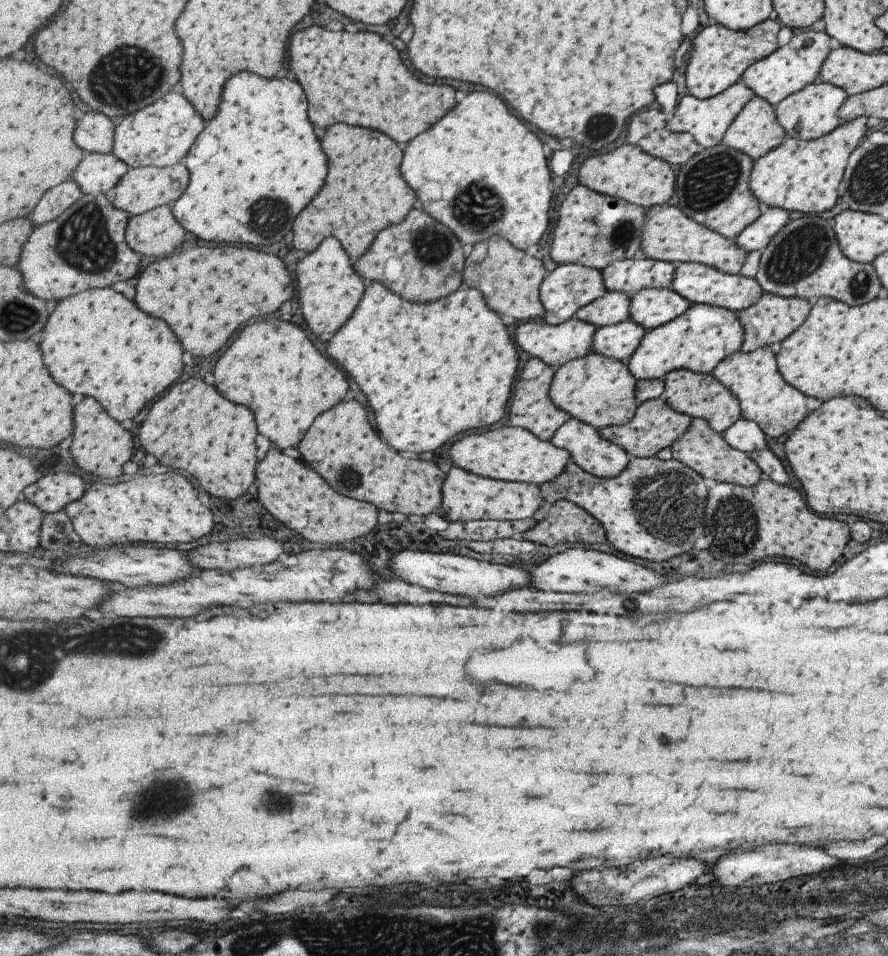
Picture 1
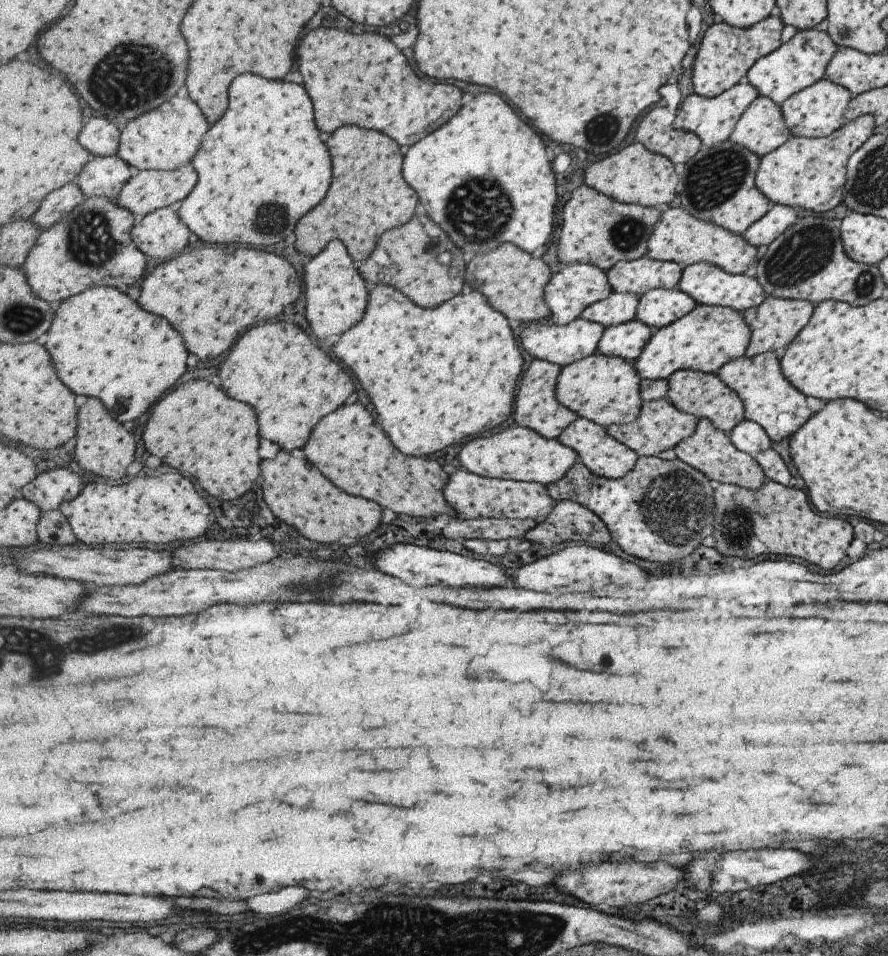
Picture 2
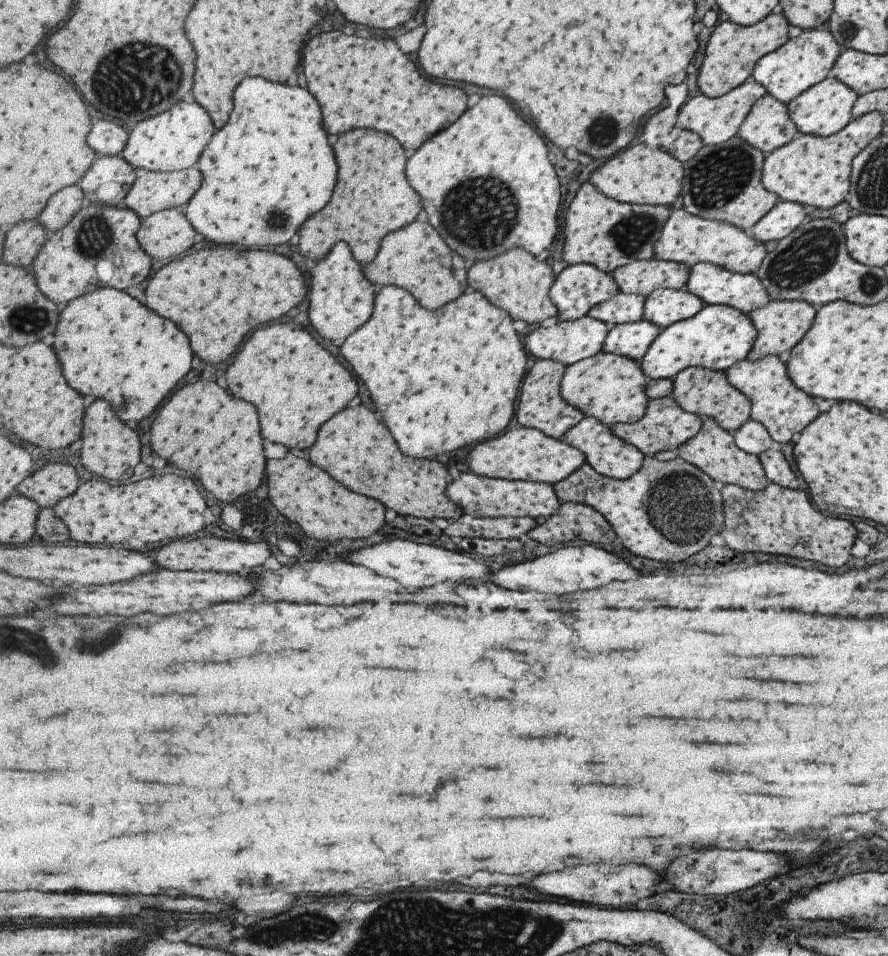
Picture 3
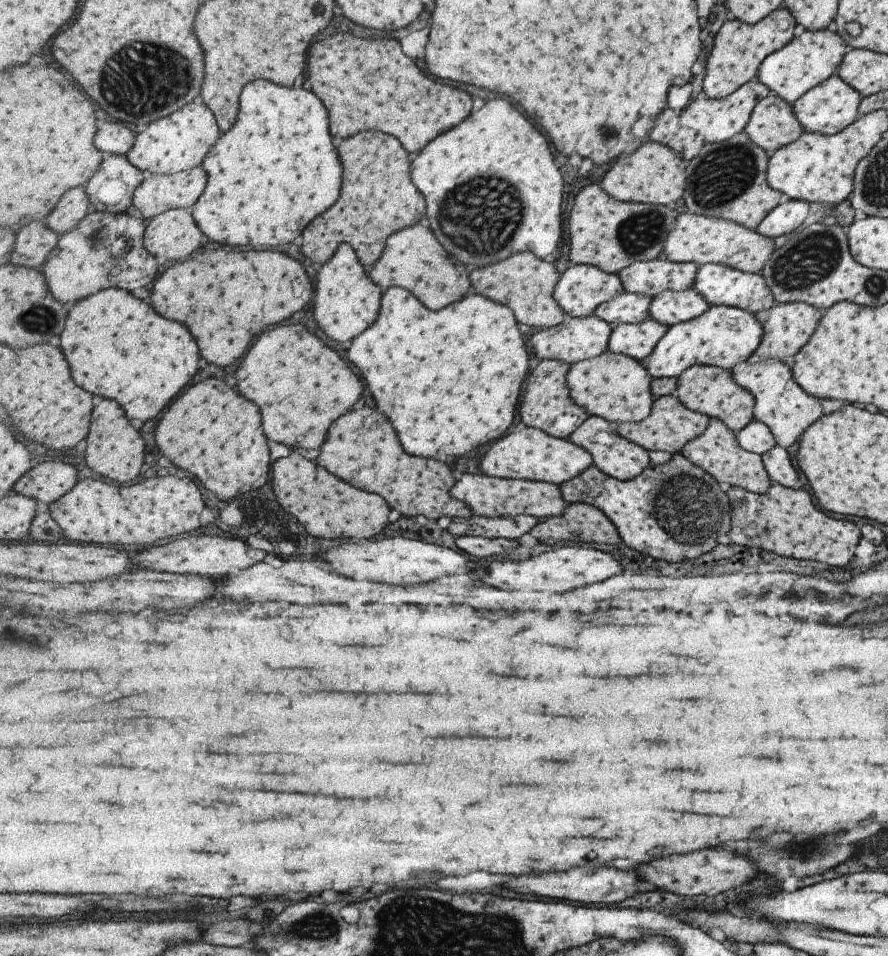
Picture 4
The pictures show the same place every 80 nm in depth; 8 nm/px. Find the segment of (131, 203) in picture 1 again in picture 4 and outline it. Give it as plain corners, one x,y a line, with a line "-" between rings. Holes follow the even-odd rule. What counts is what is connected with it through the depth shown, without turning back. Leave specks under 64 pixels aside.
203,166
176,175
148,174
135,191
134,206
151,220
170,210
192,209
206,192
207,182

